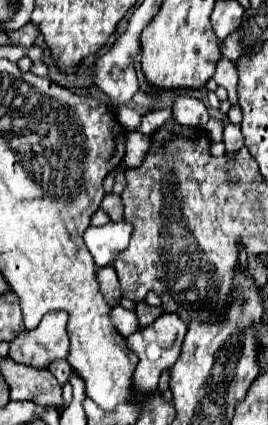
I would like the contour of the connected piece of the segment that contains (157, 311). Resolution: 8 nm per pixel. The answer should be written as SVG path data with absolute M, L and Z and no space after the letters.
M138 302L136 308L134 308L134 312L138 316L140 326L146 326L146 324L152 324L162 314L162 308L154 308L154 306L146 304L146 302Z

